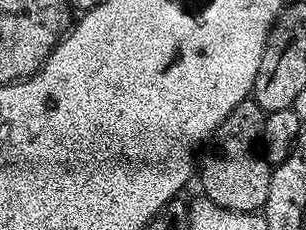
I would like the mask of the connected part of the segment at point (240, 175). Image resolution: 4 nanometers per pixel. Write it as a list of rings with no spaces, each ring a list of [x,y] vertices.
[[[253,98],[240,102],[240,106],[236,106],[228,118],[224,118],[216,133],[218,149],[215,150],[214,157],[200,168],[202,188],[206,191],[203,192],[205,199],[233,212],[258,212],[265,209],[272,171],[272,165],[266,159],[261,145],[262,127],[266,124],[266,118],[267,113],[260,110]]]

